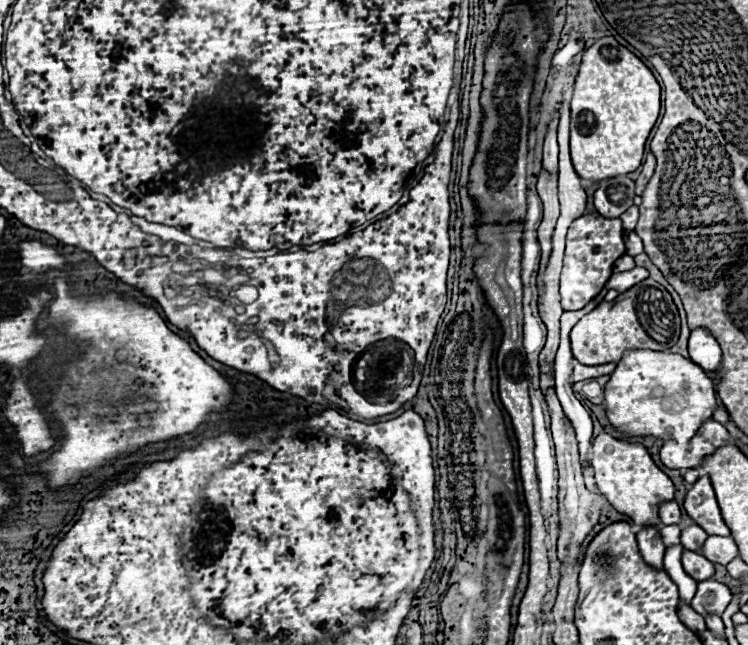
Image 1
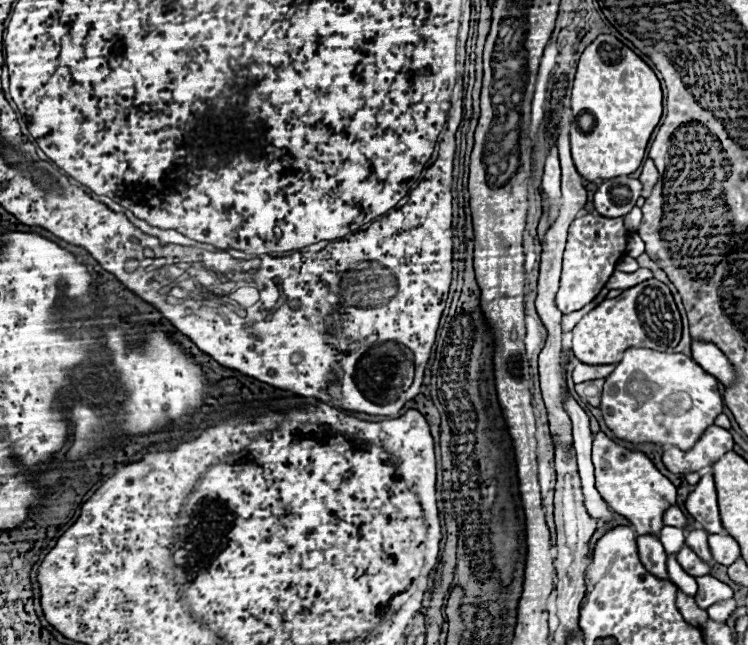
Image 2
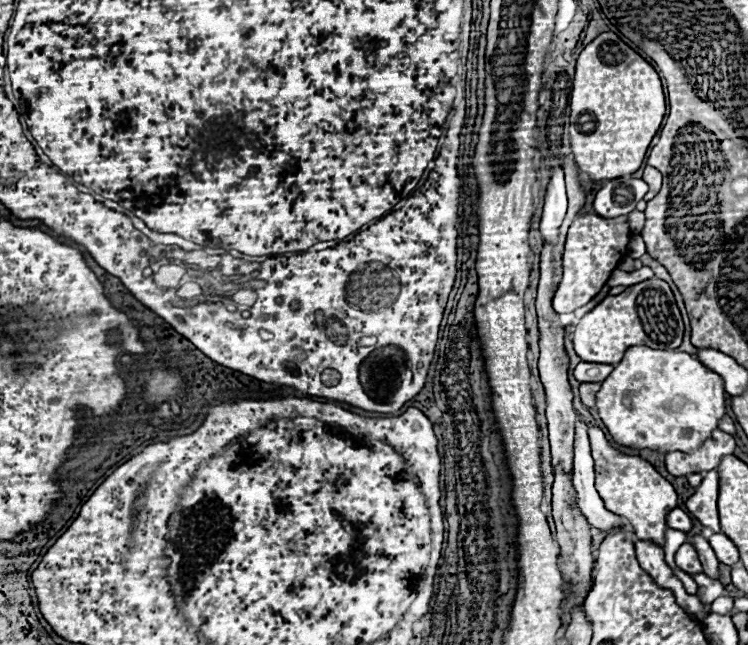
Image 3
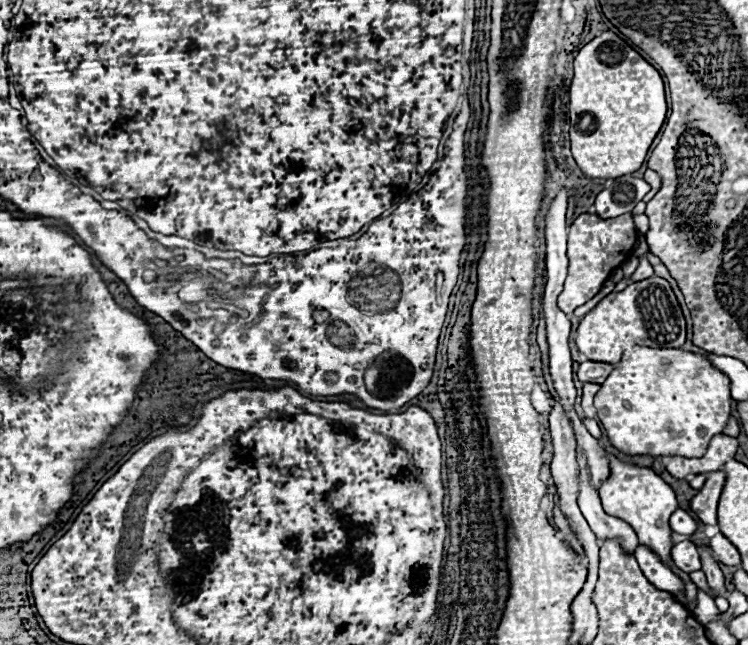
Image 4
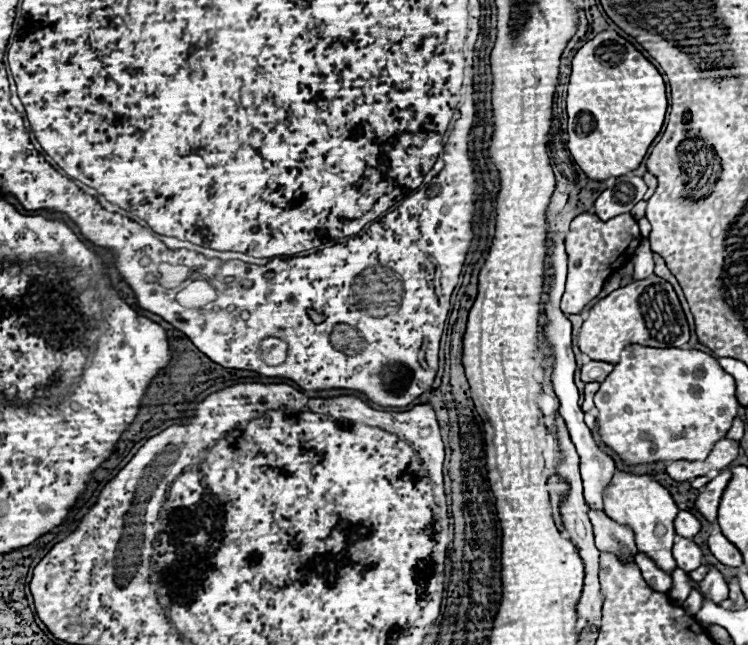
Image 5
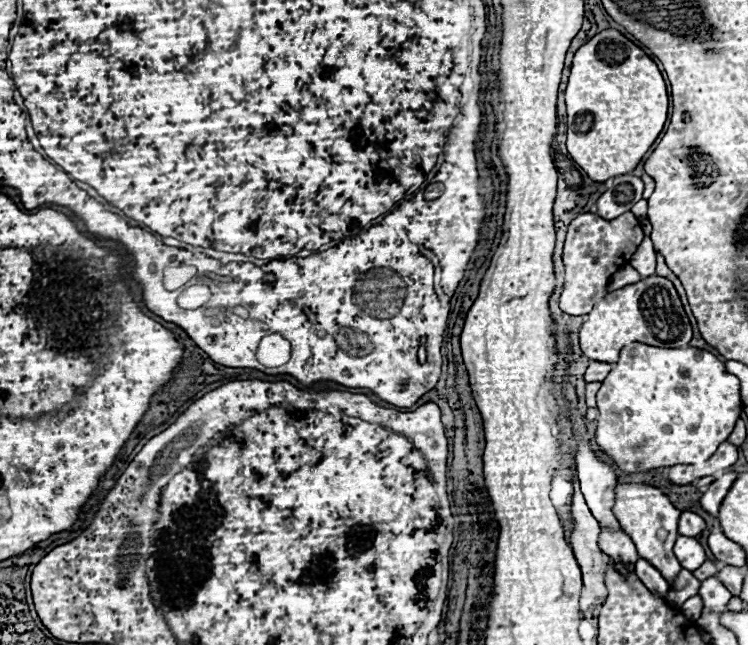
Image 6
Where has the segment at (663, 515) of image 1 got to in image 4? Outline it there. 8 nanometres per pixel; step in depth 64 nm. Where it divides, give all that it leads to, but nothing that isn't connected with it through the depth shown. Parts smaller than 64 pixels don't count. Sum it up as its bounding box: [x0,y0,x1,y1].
[670,508,696,536]

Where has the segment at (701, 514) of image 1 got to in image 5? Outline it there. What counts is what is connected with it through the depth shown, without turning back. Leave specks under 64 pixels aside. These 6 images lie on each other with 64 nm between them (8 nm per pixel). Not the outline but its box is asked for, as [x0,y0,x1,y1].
[696,470,730,522]

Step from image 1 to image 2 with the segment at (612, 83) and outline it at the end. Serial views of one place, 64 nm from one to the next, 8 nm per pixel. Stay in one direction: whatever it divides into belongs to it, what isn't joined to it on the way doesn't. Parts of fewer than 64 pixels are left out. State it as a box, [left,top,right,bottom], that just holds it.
[570,34,663,180]

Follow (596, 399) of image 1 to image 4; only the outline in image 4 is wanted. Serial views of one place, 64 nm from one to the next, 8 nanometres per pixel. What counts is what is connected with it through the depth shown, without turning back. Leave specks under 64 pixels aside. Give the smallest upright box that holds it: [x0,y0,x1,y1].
[582,382,600,408]

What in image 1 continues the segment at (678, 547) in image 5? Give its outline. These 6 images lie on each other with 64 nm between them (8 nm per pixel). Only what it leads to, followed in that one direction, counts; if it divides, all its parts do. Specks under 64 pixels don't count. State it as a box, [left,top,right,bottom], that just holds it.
[682,550,714,582]

